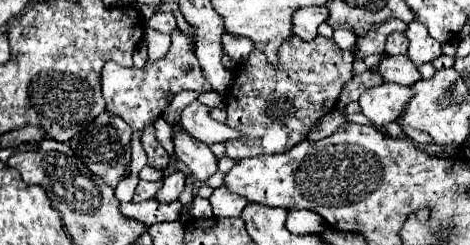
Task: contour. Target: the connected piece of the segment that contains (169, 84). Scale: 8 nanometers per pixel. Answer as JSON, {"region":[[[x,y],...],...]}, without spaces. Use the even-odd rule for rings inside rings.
{"region":[[[179,29],[173,35],[173,43],[169,53],[141,69],[137,67],[119,67],[117,63],[107,63],[103,69],[103,97],[107,101],[107,111],[123,117],[133,129],[143,129],[145,125],[153,123],[167,105],[167,93],[179,93],[183,89],[193,89],[197,93],[209,91],[211,85],[201,73],[201,67],[193,55],[193,41],[183,35]]]}

